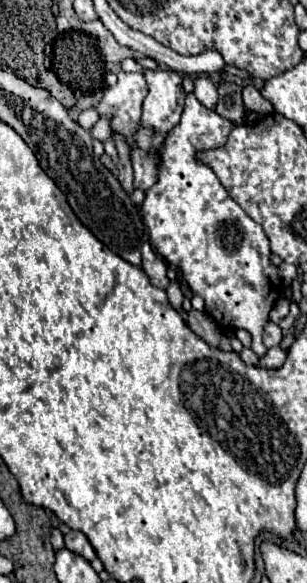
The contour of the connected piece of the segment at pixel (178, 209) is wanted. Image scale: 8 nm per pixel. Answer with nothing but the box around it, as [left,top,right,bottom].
[141,95,283,353]

